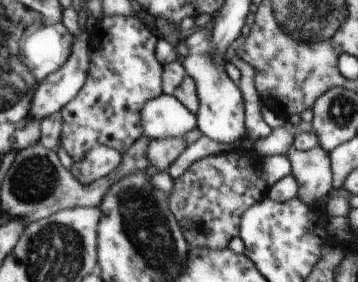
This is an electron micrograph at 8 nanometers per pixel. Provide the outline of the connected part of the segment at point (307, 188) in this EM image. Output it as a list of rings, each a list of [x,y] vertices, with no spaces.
[[[293,144],[285,152],[289,164],[291,164],[291,176],[297,182],[297,198],[311,206],[317,200],[327,200],[333,184],[333,172],[331,172],[331,158],[329,154],[317,144],[315,148],[301,152]]]

